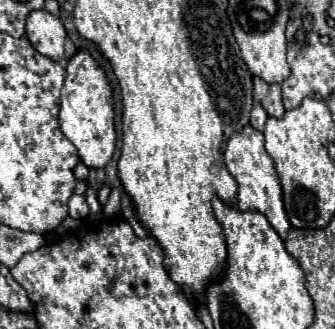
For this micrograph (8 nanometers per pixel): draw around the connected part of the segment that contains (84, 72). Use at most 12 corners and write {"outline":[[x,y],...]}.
{"outline":[[96,61],[66,65],[60,131],[82,163],[116,149],[112,91]]}

